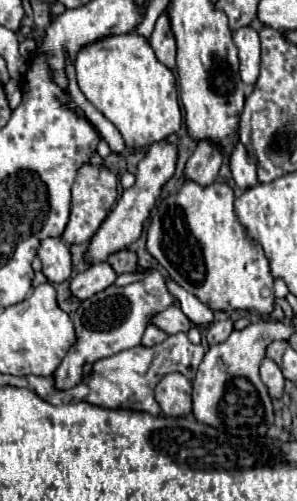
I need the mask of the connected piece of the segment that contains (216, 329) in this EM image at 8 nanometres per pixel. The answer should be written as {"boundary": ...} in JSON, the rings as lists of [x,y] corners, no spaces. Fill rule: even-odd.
{"boundary":[[[232,320],[214,322],[214,324],[208,328],[208,334],[206,334],[208,346],[212,346],[212,344],[222,344],[230,334],[232,334]]]}

